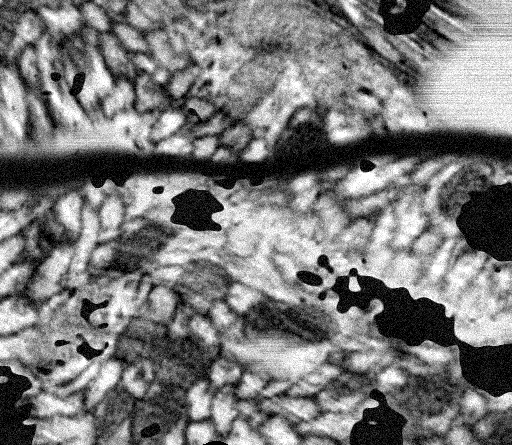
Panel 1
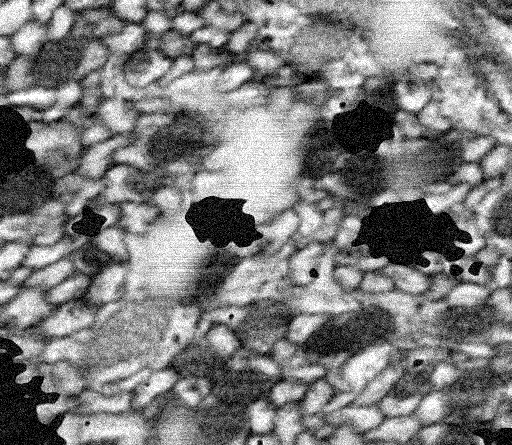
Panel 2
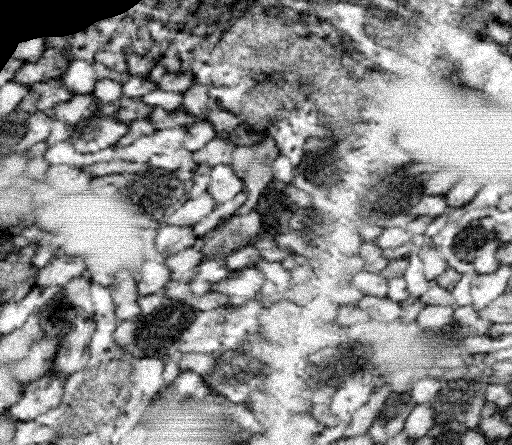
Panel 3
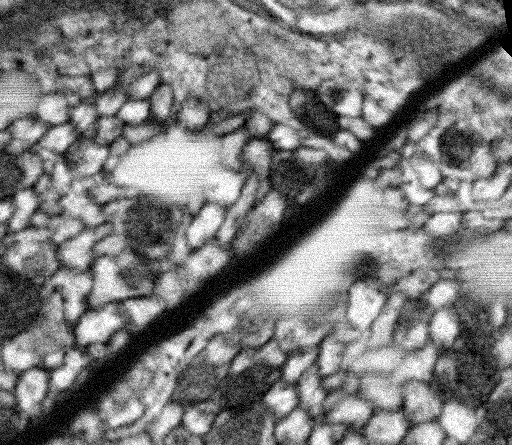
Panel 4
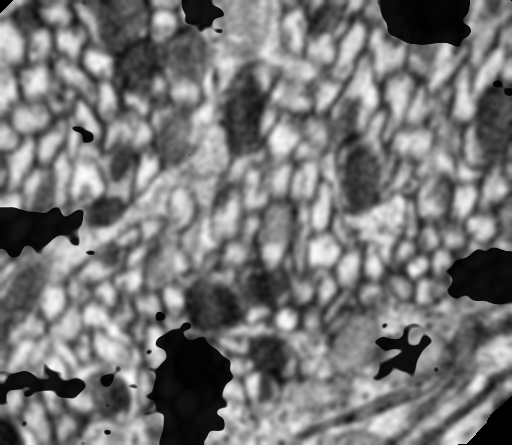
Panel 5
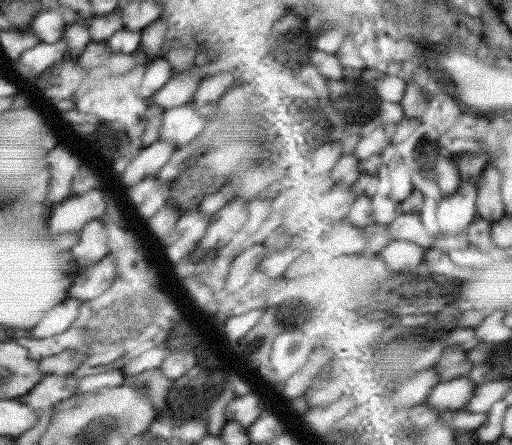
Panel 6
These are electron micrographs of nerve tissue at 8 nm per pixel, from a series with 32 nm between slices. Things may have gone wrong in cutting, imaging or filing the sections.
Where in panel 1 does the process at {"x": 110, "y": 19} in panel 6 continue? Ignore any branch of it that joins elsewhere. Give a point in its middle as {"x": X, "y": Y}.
{"x": 127, "y": 38}

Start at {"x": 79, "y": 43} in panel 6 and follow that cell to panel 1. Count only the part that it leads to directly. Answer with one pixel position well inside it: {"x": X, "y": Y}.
{"x": 93, "y": 17}

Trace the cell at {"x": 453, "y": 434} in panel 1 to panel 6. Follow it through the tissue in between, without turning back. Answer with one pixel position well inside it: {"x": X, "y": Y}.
{"x": 456, "y": 367}

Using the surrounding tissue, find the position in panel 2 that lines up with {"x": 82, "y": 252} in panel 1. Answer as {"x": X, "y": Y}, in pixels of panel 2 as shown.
{"x": 135, "y": 273}

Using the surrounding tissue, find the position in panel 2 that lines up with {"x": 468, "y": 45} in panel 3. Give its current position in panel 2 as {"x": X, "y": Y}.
{"x": 504, "y": 31}

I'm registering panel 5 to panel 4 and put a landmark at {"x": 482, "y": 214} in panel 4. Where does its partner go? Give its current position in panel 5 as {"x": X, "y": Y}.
{"x": 33, "y": 335}

